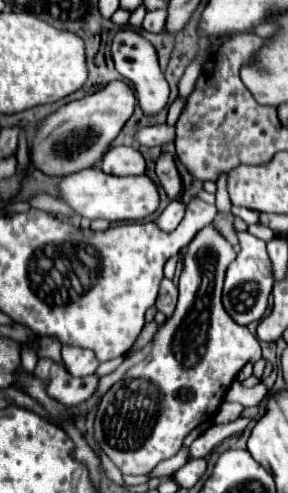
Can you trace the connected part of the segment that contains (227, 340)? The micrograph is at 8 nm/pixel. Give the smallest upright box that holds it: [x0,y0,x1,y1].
[94,227,260,475]

